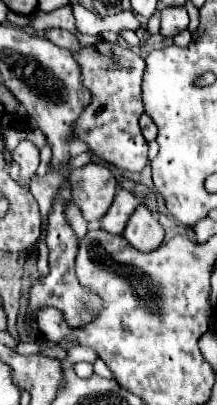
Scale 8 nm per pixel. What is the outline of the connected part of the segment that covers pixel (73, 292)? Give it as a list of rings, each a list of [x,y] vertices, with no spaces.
[[[65,182],[65,186],[59,190],[59,194],[55,196],[55,202],[53,202],[53,212],[49,214],[49,228],[47,228],[47,246],[49,246],[49,274],[37,282],[31,290],[31,310],[39,310],[39,308],[45,308],[45,306],[55,306],[63,312],[67,324],[71,328],[79,328],[83,326],[85,322],[89,322],[89,314],[87,312],[81,312],[79,316],[79,304],[81,304],[81,310],[83,308],[83,300],[91,300],[91,304],[95,306],[95,314],[99,312],[99,300],[95,296],[91,296],[85,288],[81,288],[77,276],[75,276],[75,256],[77,256],[77,238],[75,238],[75,232],[71,230],[71,226],[67,224],[65,216],[63,216],[63,206],[65,202],[71,200],[71,190],[69,190],[69,184]]]

